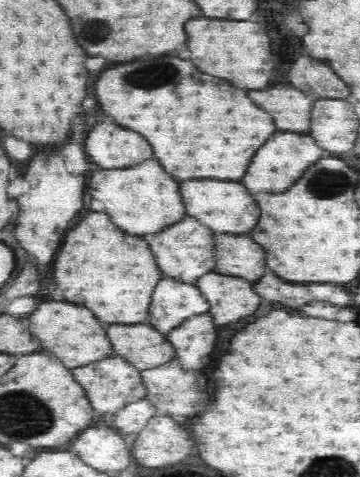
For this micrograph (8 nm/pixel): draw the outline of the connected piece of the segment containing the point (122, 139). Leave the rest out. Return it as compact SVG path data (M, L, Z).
M112 122L94 124L84 140L83 151L89 162L102 169L123 169L152 158L152 150L140 134Z

